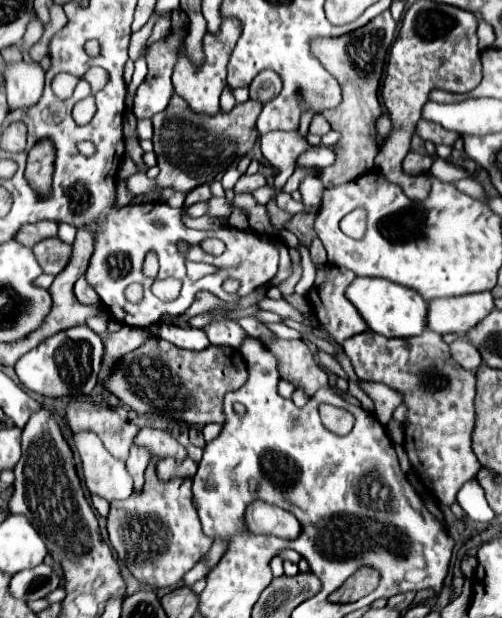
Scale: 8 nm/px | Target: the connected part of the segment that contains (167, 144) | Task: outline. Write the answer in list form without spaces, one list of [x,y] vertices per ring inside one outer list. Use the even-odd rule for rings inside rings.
[[[172,96],[166,110],[152,116],[154,124],[154,152],[158,156],[158,184],[162,188],[176,188],[180,192],[190,192],[204,182],[212,182],[216,174],[224,172],[236,158],[248,154],[258,138],[256,118],[262,110],[260,102],[248,100],[236,104],[232,112],[218,112],[216,116],[196,114],[184,106],[180,96]]]

